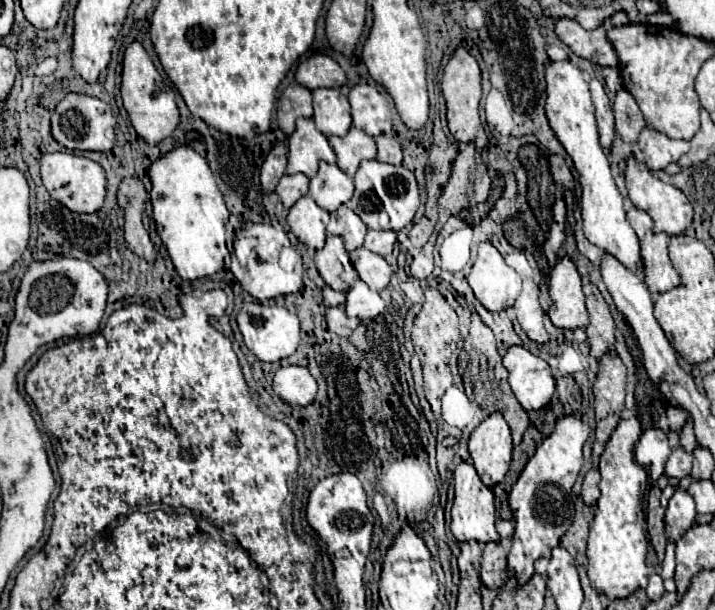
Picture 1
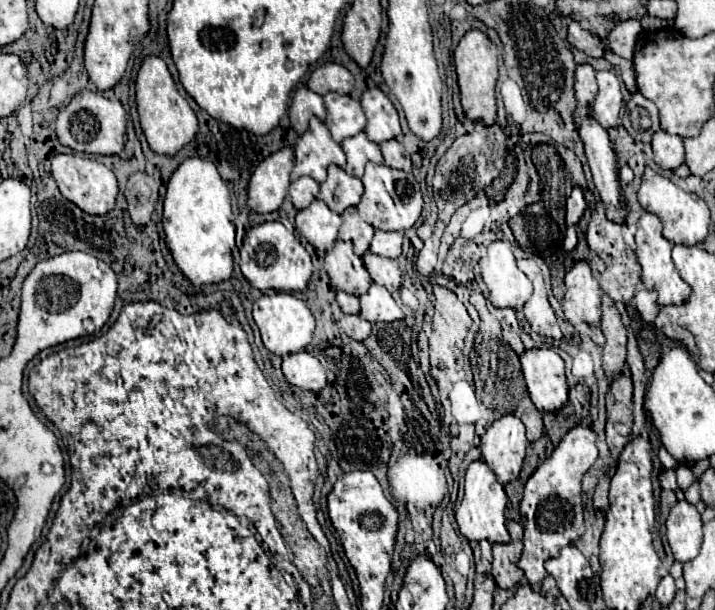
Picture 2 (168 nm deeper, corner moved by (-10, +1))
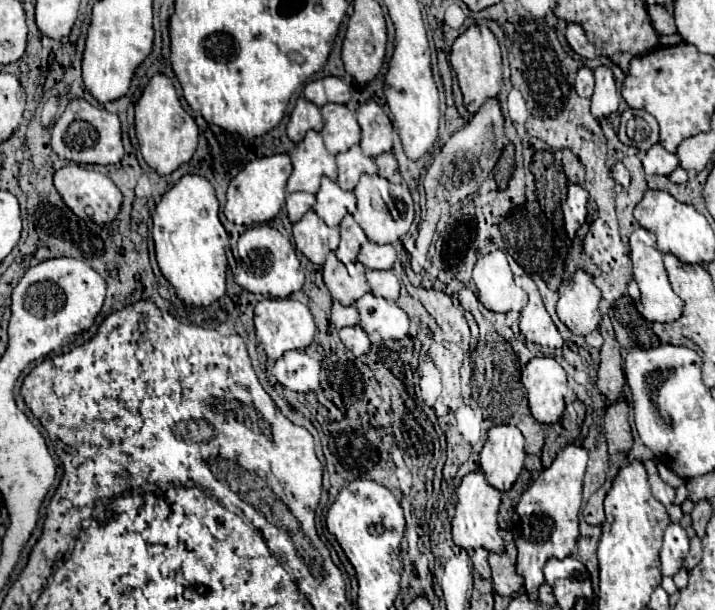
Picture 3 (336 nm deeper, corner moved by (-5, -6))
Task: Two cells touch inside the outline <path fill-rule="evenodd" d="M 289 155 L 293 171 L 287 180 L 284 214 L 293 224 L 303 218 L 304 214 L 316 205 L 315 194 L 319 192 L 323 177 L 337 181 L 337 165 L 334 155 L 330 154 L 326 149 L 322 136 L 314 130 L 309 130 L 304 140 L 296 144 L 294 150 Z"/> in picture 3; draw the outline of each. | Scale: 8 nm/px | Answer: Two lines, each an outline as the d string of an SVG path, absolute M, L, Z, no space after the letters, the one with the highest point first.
M309 130L289 155L293 171L287 180L287 193L317 194L323 177L337 181L336 158L328 152L318 132Z
M308 192L287 193L284 214L292 224L296 223L303 218L308 210L313 209L316 201L315 194L309 194Z

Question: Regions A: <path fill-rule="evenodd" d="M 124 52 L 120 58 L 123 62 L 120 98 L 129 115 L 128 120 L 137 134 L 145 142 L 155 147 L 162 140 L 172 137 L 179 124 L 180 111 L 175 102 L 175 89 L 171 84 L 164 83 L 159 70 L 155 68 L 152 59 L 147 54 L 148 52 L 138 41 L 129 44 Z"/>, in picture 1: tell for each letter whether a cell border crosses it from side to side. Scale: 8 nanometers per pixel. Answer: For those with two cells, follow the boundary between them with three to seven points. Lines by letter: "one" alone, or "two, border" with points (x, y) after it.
A: one

